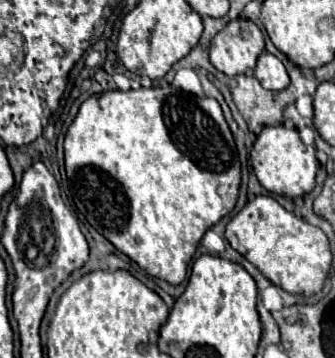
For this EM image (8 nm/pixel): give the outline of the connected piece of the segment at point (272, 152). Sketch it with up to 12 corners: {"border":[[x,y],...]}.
{"border":[[265,127],[251,167],[273,195],[303,197],[319,161],[295,129]]}

